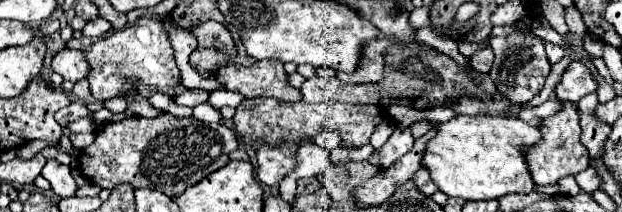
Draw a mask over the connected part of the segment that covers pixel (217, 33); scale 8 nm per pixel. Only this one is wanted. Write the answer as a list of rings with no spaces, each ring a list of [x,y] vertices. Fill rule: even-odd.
[[[206,21],[206,23],[200,23],[200,25],[192,27],[190,31],[196,35],[198,47],[218,47],[218,49],[228,51],[228,53],[234,51],[234,43],[232,43],[230,31],[222,23]]]

